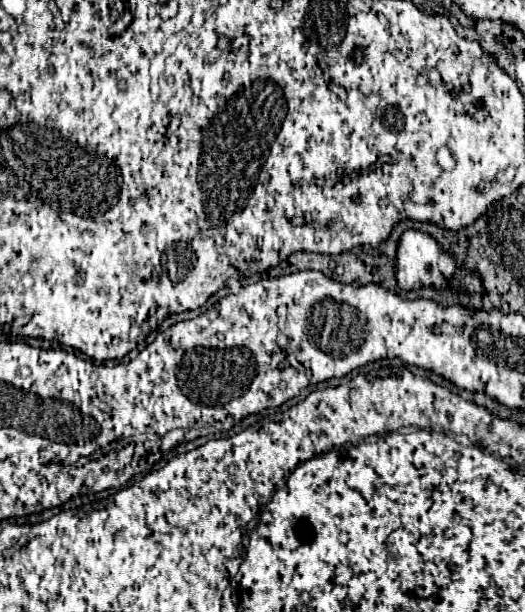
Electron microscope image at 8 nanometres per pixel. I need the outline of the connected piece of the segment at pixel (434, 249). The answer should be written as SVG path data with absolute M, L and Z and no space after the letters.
M406 231L398 243L396 255L396 279L410 281L410 277L418 277L418 281L410 281L410 285L400 285L402 289L414 289L422 285L444 287L444 277L438 271L438 257L442 249L438 243L420 231Z

